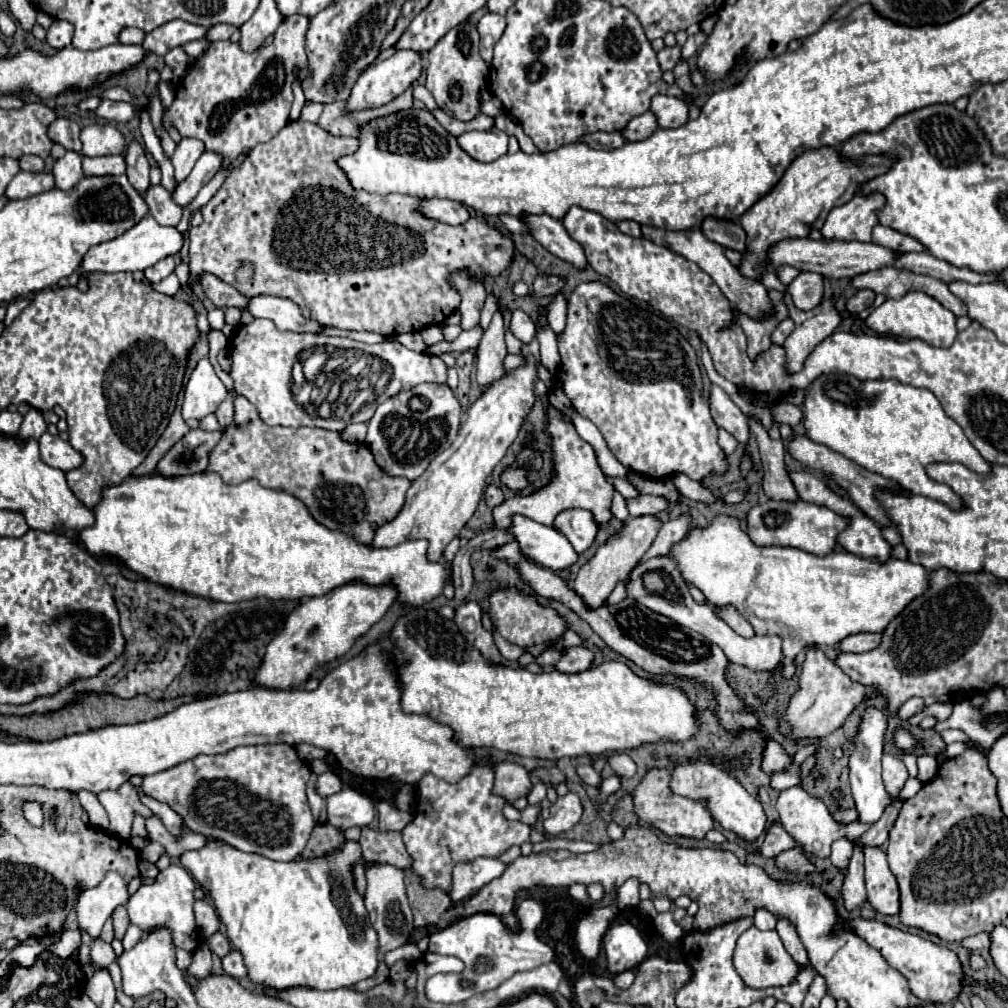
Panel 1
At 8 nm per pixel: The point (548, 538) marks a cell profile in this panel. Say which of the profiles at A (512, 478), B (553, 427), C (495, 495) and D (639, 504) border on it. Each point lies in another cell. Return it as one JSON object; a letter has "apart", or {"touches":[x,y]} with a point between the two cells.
{"A":"apart","B":{"touches":[529,519]},"C":"apart","D":"apart"}

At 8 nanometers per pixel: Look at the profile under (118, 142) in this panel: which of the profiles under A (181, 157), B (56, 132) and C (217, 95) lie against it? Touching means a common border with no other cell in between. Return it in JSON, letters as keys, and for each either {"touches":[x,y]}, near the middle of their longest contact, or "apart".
{"A":"apart","B":{"touches":[79,140]},"C":"apart"}

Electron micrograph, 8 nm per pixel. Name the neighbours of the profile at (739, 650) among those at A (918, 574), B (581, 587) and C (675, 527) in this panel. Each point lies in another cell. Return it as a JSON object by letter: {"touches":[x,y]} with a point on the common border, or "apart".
{"A":{"touches":[774,635]},"B":{"touches":[630,572]},"C":{"touches":[655,556]}}

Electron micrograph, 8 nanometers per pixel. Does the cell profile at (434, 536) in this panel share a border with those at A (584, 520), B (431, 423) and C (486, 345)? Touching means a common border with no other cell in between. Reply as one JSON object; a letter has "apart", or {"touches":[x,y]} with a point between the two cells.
{"A":"apart","B":{"touches":[443,450]},"C":{"touches":[494,381]}}

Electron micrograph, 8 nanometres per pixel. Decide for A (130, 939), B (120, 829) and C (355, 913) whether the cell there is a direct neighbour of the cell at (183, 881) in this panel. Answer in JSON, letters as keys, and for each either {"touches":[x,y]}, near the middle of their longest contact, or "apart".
{"A":{"touches":[138,926]},"B":"apart","C":{"touches":[187,871]}}

